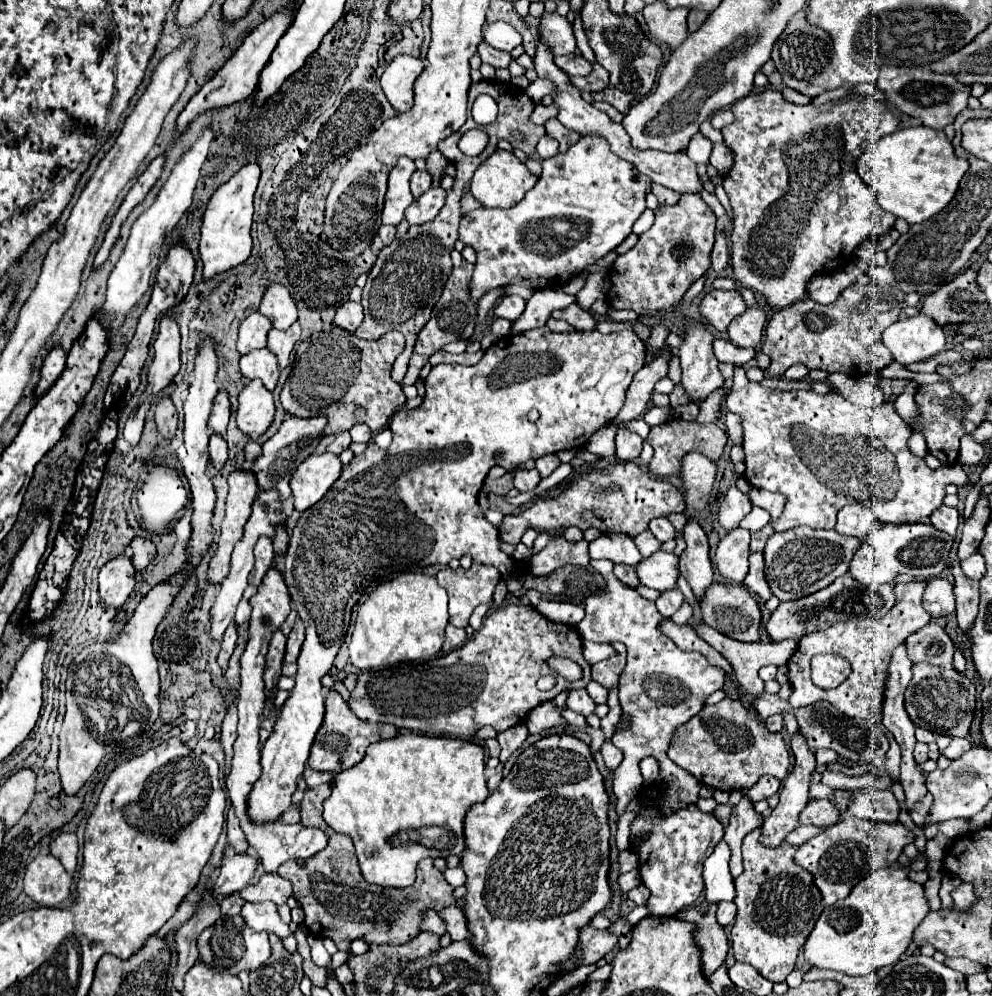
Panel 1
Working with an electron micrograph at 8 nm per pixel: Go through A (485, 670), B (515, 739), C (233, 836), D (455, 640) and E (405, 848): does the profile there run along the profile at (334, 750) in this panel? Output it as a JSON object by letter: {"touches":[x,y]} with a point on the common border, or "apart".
{"A":{"touches":[369,722]},"B":"apart","C":"apart","D":"apart","E":{"touches":[366,751]}}

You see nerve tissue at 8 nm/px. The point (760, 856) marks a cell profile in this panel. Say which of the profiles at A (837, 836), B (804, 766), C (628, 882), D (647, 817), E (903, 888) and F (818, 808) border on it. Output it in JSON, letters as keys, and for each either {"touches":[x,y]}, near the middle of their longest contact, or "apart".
{"A":{"touches":[810,874]},"B":{"touches":[767,846]},"C":"apart","D":"apart","E":{"touches":[814,926]},"F":"apart"}

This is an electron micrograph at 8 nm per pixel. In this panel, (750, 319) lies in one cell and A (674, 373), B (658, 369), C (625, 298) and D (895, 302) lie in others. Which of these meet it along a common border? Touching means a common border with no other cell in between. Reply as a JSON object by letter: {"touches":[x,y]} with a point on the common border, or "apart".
{"A":"apart","B":"apart","C":"apart","D":{"touches":[763,332]}}

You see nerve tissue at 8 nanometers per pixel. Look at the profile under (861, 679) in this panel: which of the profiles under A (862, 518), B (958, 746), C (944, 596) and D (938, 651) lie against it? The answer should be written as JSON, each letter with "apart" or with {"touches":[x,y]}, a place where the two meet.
{"A":"apart","B":"apart","C":{"touches":[922,603]},"D":{"touches":[917,630]}}

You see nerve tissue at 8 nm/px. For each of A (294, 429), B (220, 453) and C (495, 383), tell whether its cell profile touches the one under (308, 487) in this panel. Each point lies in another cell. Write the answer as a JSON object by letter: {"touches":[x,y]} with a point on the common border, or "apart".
{"A":{"touches":[300,464]},"B":"apart","C":{"touches":[326,491]}}

